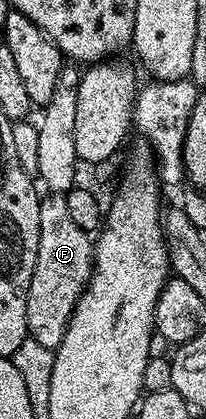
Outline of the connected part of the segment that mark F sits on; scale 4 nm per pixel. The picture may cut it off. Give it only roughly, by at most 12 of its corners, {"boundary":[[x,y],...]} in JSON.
{"boundary":[[66,196],[38,209],[30,340],[59,348],[91,279],[94,244]]}

